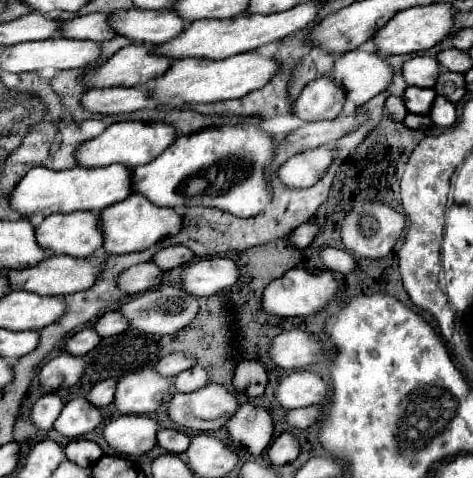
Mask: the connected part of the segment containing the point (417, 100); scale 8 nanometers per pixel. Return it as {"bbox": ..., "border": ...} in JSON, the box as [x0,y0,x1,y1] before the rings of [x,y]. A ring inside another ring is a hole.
{"bbox":[403,86,437,116],"border":[[[409,86],[403,94],[403,102],[411,114],[423,114],[427,116],[431,112],[431,106],[437,98],[437,92],[433,88],[417,88]]]}

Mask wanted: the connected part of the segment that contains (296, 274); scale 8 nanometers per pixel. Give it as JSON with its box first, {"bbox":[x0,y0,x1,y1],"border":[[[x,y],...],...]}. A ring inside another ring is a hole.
{"bbox":[263,268,339,318],"border":[[[293,268],[285,272],[281,278],[273,280],[263,292],[263,308],[275,316],[291,318],[291,316],[311,316],[323,310],[335,296],[339,284],[329,270],[309,270],[309,268]]]}

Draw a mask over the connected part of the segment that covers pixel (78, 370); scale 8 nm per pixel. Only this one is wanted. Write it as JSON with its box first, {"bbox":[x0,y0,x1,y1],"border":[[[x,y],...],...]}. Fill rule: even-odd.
{"bbox":[39,350,87,392],"border":[[[63,350],[57,358],[49,360],[39,372],[43,392],[55,392],[59,388],[75,386],[85,374],[85,368],[87,368],[87,362],[83,356],[67,354]]]}

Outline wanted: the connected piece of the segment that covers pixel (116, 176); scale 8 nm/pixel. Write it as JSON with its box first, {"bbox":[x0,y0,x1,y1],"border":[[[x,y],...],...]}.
{"bbox":[9,164,133,216],"border":[[[111,164],[103,168],[71,168],[71,170],[49,170],[49,168],[33,168],[27,172],[27,176],[15,186],[9,204],[11,208],[23,216],[35,216],[35,214],[67,214],[75,210],[91,210],[91,212],[101,212],[107,206],[113,206],[117,202],[123,202],[133,194],[131,190],[131,176],[133,170],[123,166],[123,164]]]}

